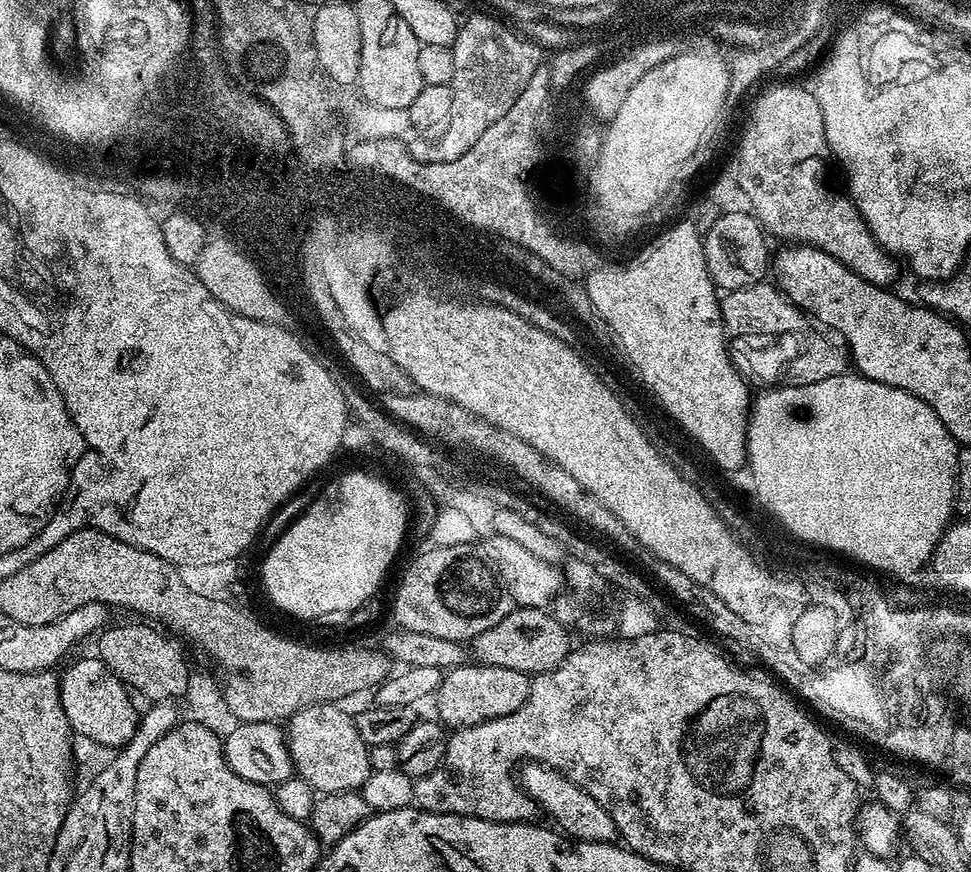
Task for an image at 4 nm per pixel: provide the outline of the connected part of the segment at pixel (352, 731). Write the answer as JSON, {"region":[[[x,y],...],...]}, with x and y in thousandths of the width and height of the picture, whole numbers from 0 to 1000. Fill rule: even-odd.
{"region":[[[349,806],[320,807],[307,814],[296,827],[297,859],[301,866],[304,889],[311,891],[326,909],[366,908],[375,903],[384,883],[381,878],[380,853],[373,851],[369,833]]]}

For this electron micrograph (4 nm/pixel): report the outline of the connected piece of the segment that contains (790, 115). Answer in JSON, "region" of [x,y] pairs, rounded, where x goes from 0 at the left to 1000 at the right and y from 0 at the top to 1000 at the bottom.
{"region":[[[803,96],[800,101],[789,102],[780,112],[779,120],[774,124],[774,134],[771,135],[766,153],[760,156],[760,162],[765,166],[762,187],[766,216],[769,216],[770,224],[778,234],[774,247],[783,253],[784,261],[792,272],[800,271],[807,275],[803,278],[833,280],[835,284],[863,296],[863,300],[880,310],[880,314],[884,314],[892,323],[909,331],[919,328],[928,307],[924,295],[911,289],[898,272],[897,264],[871,228],[870,221],[860,220],[853,212],[853,188],[849,185],[855,179],[853,159],[851,149],[848,148],[847,126],[843,125],[836,103],[831,100],[823,101],[820,96]]]}

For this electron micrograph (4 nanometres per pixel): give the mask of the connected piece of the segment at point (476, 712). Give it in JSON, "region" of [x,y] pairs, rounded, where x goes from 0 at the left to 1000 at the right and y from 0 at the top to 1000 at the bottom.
{"region":[[[483,759],[474,766],[463,766],[456,772],[453,789],[447,797],[448,820],[452,829],[462,836],[483,835],[521,819],[529,819],[546,796],[548,781],[545,772],[521,768],[521,764],[505,764],[493,759]]]}

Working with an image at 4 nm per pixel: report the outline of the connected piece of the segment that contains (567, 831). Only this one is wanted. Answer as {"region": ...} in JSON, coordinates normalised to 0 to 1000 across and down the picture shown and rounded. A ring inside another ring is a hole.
{"region":[[[544,874],[535,882],[533,898],[541,911],[552,921],[553,928],[560,930],[561,927],[565,938],[570,940],[565,942],[590,964],[628,968],[635,962],[636,955],[628,933],[624,933],[624,929],[620,929],[620,924],[616,924],[616,920],[612,920],[612,915],[608,915],[604,906],[584,894],[575,883],[563,881],[560,876]]]}

